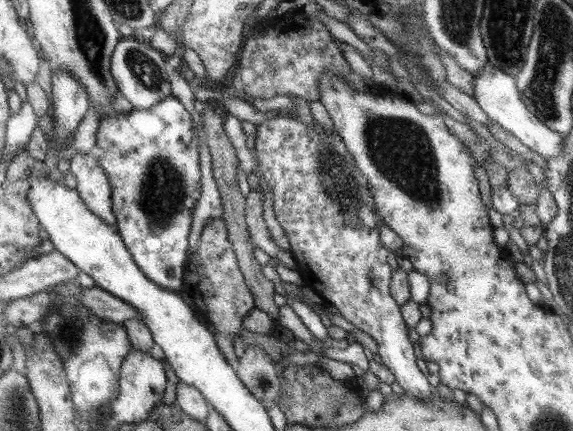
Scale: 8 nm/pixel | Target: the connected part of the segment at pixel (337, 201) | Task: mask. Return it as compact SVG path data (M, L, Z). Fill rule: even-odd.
M281 112L277 117L273 117L273 119L263 118L263 121L256 125L256 140L253 151L255 151L255 157L259 161L258 167L260 168L260 172L263 173L267 183L273 189L274 212L279 225L283 227L288 236L290 243L289 251L294 257L292 265L297 268L306 285L309 285L317 294L322 296L325 299L325 303L334 307L341 317L347 319L356 329L361 329L361 332L365 332L365 334L369 335L369 338L373 338L377 342L379 347L378 353L382 357L382 363L393 373L394 379L404 389L405 394L418 397L422 400L428 400L435 392L435 389L427 382L427 375L423 374L417 366L417 356L415 356L414 352L415 347L411 339L409 339L409 335L407 335L408 324L401 313L400 305L391 295L391 271L389 271L389 263L387 263L389 251L387 251L388 246L384 244L381 238L381 219L376 211L376 199L373 197L371 187L369 187L368 178L364 176L364 173L361 173L356 158L352 156L352 153L348 150L348 146L345 145L345 142L336 132L335 135L327 133L317 120L315 120L313 127L307 127L305 123L301 123L295 116Z

